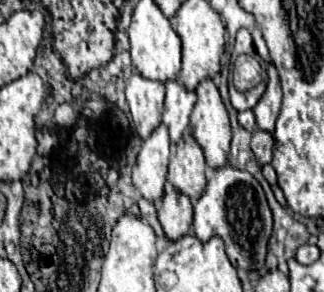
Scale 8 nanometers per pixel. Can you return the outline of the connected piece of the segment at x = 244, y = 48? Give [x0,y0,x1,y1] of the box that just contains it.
[237,28,255,56]

